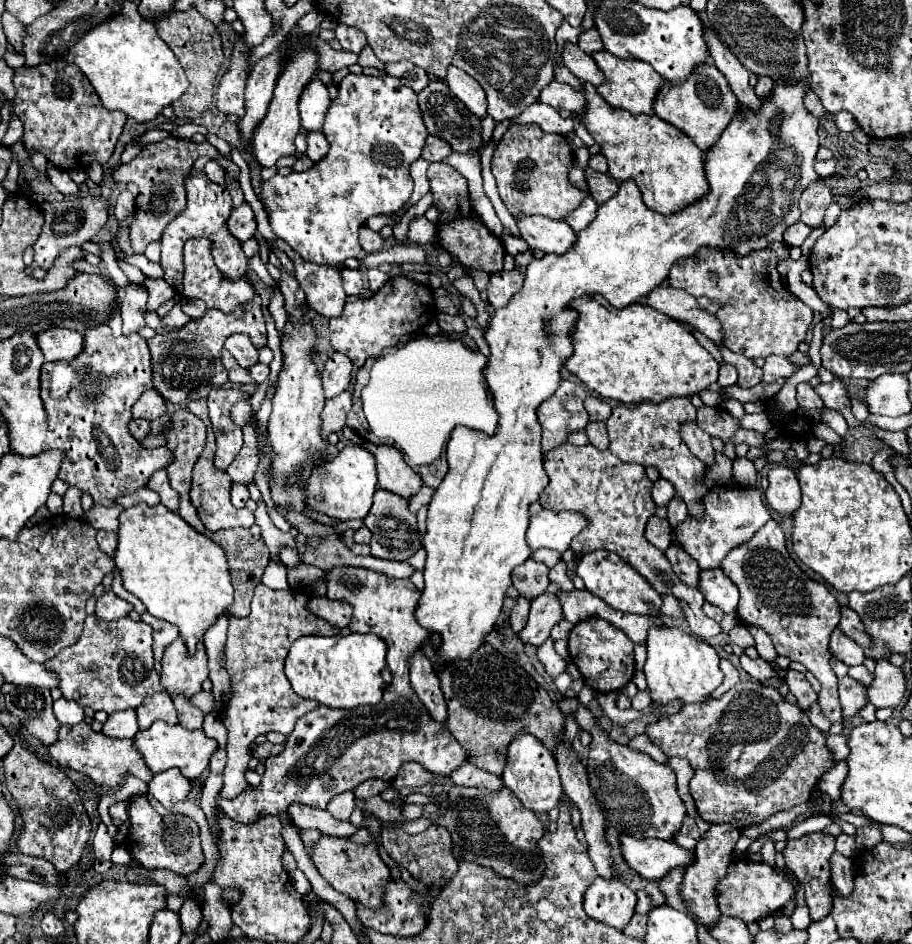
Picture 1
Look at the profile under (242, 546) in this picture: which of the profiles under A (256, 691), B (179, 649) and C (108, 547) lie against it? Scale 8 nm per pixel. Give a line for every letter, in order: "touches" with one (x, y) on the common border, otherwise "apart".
A: touches (250, 605)
B: apart
C: apart

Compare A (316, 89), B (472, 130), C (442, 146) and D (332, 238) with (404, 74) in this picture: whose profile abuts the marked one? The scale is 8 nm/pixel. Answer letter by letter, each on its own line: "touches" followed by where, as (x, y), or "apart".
A: apart
B: touches (424, 87)
C: apart
D: touches (400, 81)

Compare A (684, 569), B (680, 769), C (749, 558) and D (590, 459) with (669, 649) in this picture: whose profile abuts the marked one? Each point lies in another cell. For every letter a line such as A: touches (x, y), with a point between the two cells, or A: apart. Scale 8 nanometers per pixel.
A: apart
B: apart
C: apart
D: touches (699, 638)

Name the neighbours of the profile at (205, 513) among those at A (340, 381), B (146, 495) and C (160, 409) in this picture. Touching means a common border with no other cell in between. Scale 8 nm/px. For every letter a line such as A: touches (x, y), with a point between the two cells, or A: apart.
A: apart
B: apart
C: apart

